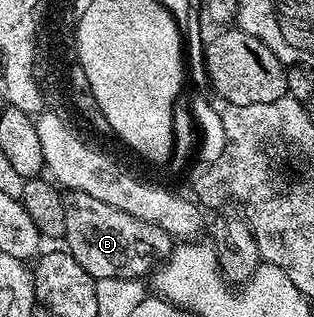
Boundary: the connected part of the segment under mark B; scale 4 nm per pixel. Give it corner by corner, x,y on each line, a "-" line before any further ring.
67,192
63,197
65,206
65,241
66,251
71,253
77,262
96,280
105,278
121,278
122,280
137,280
147,278
154,273
156,267
166,257
170,256
173,247
173,237
161,226
153,222
143,222
141,218
135,218
133,214
127,214
125,210
119,210
117,206
111,206
109,202
101,202
98,198
92,198
90,194
80,192

